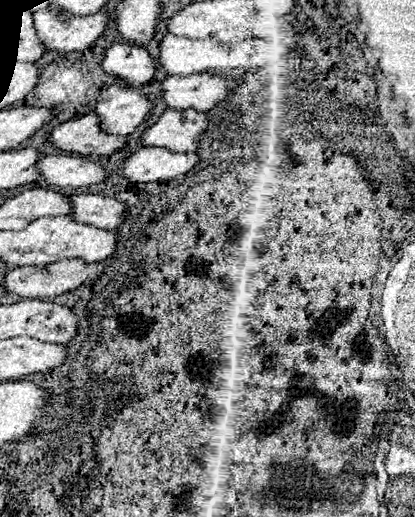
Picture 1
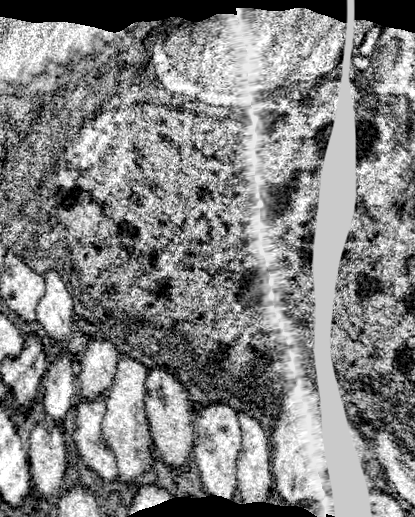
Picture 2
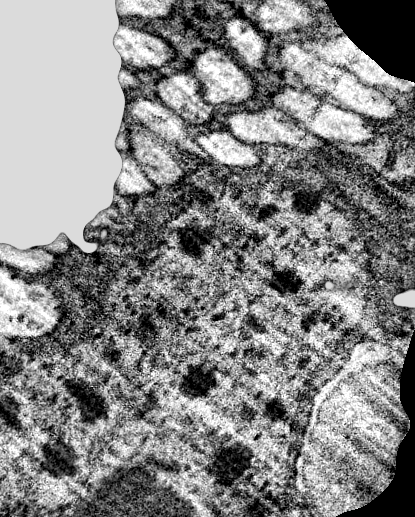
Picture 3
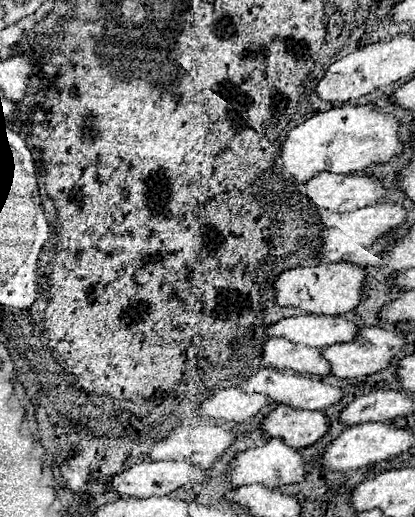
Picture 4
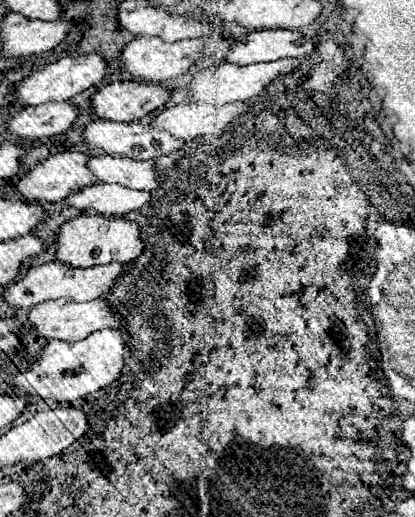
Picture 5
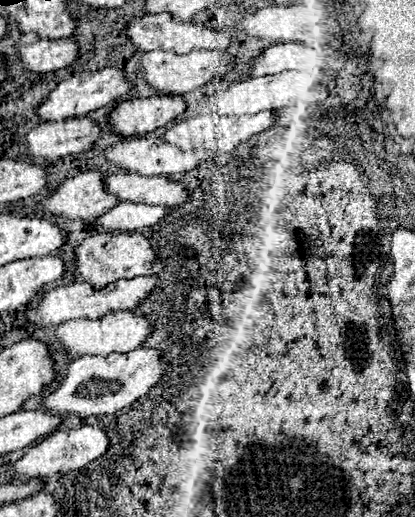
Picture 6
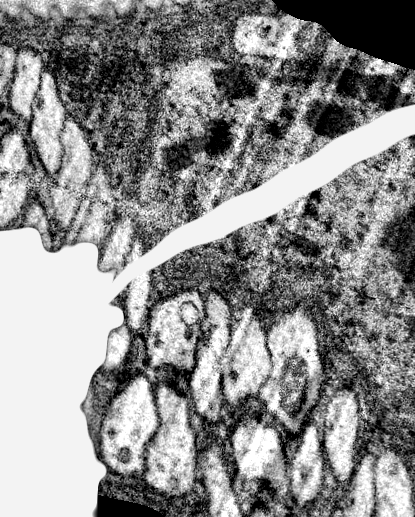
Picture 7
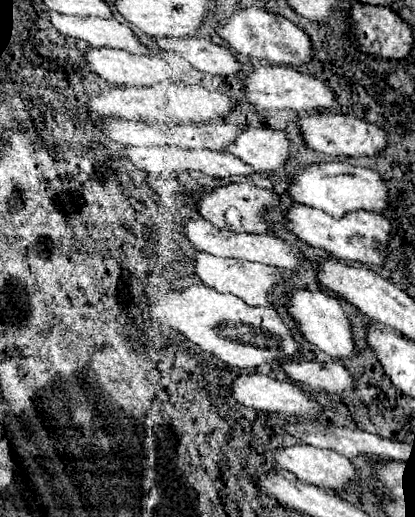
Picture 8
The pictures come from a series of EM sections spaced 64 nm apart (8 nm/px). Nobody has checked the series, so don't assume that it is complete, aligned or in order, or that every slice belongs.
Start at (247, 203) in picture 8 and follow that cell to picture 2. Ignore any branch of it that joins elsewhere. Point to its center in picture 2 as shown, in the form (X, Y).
(167, 404)

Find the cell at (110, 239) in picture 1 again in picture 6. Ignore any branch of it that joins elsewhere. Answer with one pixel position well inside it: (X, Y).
(127, 217)

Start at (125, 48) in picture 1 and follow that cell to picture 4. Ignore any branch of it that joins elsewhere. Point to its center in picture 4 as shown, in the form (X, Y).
(269, 504)

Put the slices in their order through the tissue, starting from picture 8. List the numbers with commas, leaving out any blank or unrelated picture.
8, 7, 6, 5, 4, 3, 2, 1

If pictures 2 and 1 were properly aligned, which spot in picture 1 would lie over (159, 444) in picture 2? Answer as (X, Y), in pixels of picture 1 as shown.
(43, 269)

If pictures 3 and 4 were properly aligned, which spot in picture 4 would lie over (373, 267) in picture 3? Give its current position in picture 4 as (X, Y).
(64, 371)

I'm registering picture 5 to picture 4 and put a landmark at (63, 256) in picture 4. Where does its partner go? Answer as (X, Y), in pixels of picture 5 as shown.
(344, 268)

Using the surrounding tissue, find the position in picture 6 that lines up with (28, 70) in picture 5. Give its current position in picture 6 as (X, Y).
(30, 91)

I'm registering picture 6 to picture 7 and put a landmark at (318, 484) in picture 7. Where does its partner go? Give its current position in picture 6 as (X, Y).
(20, 442)

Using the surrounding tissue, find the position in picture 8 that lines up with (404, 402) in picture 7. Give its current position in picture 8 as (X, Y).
(244, 452)

